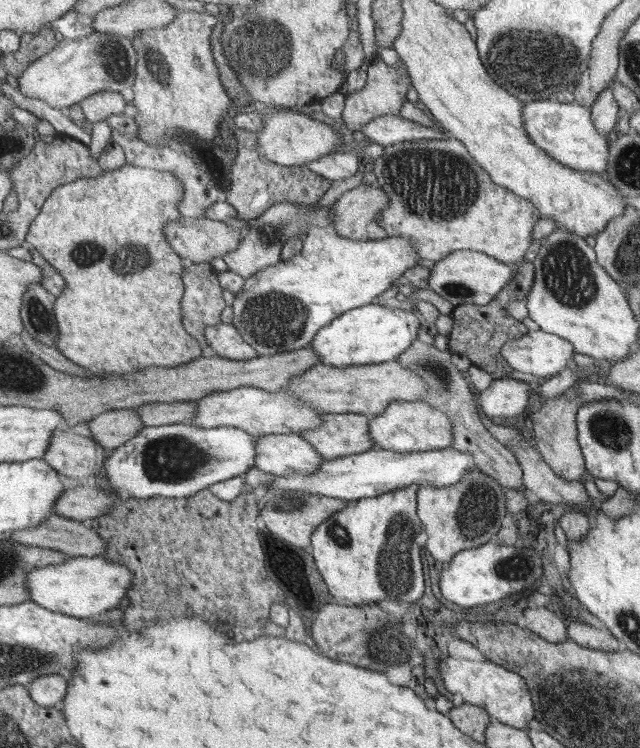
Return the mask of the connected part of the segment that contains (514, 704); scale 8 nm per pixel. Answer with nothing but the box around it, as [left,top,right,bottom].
[440,656,535,730]

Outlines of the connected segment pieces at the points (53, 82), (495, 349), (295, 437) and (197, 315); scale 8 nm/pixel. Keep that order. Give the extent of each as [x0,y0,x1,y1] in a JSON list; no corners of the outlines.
[[18,31,137,108],[449,259,535,380],[254,433,325,475],[181,258,226,357]]

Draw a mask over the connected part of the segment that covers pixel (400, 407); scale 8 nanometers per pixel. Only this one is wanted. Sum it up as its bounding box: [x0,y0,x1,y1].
[369,401,455,454]

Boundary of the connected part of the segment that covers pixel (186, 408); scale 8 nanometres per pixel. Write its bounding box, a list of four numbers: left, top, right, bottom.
[137,401,196,427]

